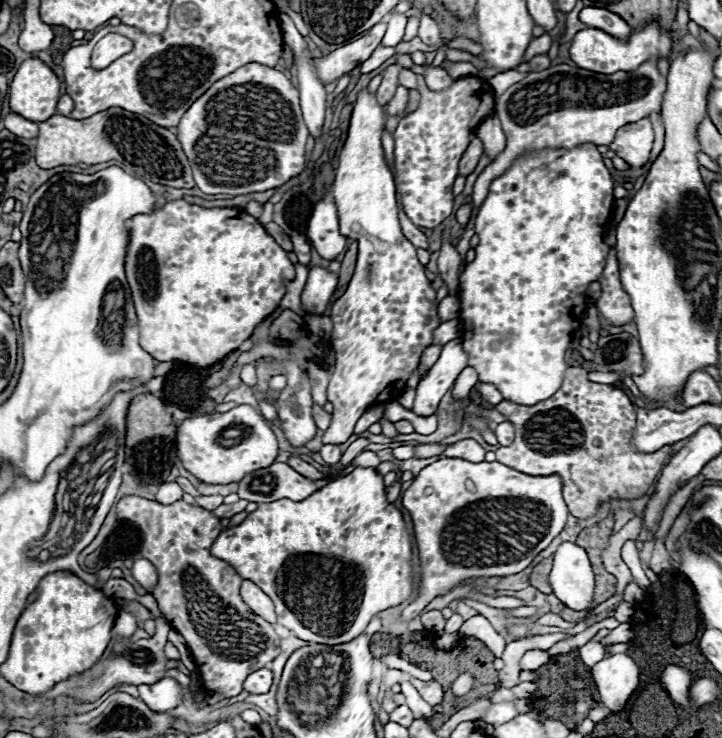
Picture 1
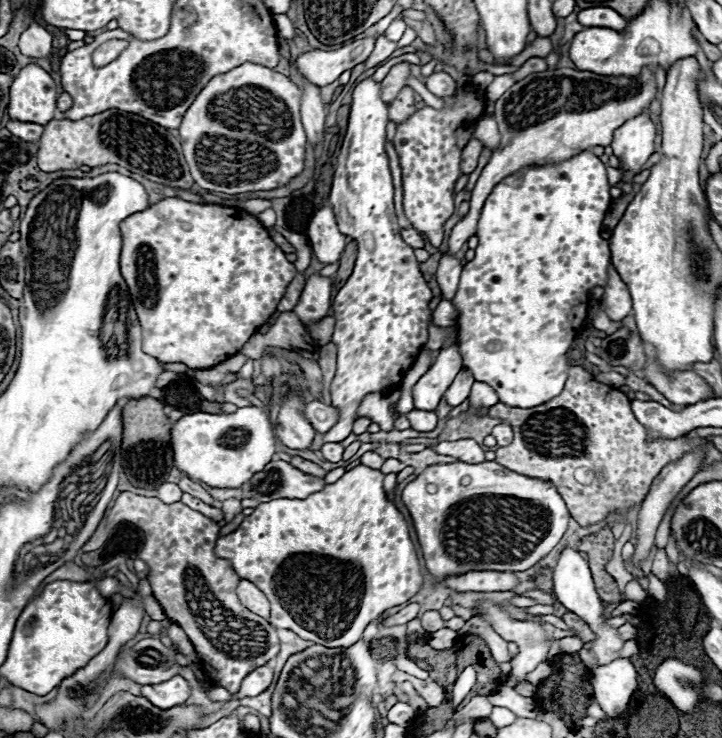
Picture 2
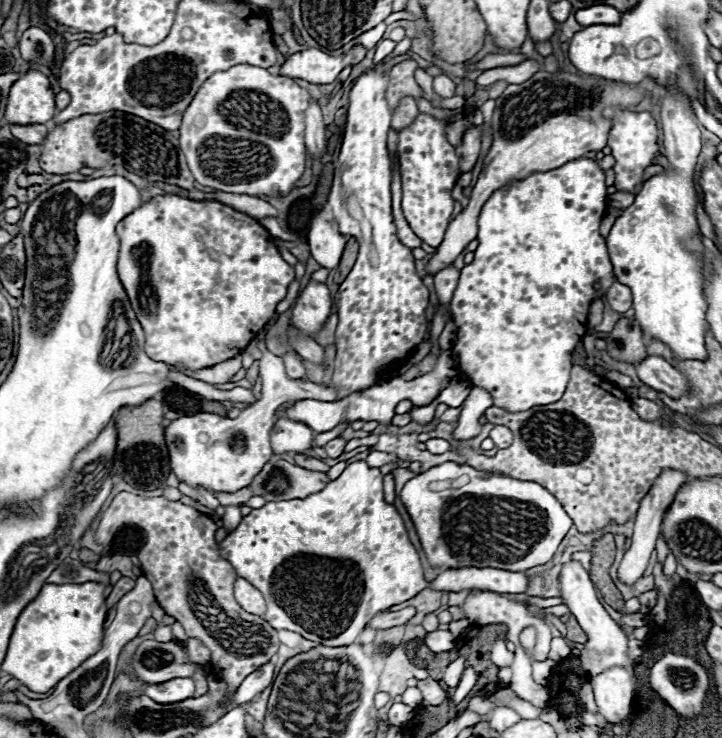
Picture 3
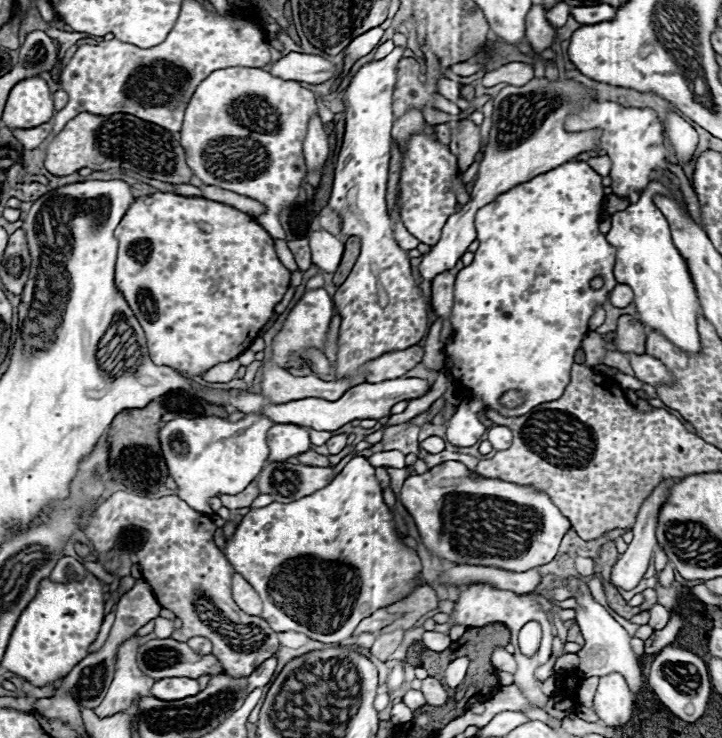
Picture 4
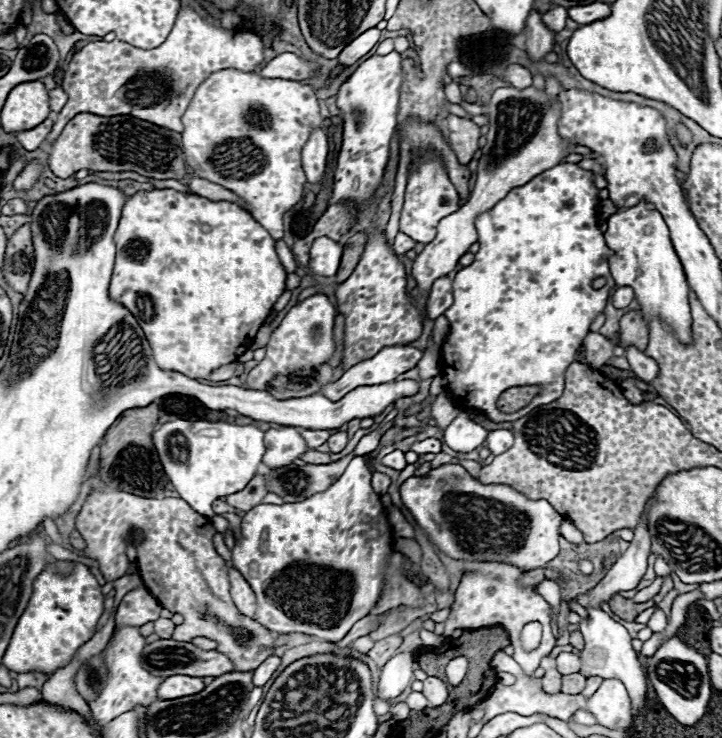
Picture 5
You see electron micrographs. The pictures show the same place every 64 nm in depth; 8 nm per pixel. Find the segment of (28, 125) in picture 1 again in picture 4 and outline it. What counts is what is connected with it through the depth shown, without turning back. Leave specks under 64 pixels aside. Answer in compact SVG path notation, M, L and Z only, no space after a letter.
M52 120L34 128L14 128L12 134L22 142L24 148L38 148L52 132Z

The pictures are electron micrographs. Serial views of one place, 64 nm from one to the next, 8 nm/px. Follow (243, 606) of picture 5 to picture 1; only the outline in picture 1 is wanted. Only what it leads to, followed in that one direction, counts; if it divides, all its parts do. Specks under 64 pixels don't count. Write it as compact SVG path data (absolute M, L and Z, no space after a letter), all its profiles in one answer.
M244 580L242 582L242 588L240 588L240 594L244 598L244 602L252 608L254 614L262 616L266 622L270 624L276 624L276 612L274 612L274 604L272 600L256 586L252 584L250 580Z

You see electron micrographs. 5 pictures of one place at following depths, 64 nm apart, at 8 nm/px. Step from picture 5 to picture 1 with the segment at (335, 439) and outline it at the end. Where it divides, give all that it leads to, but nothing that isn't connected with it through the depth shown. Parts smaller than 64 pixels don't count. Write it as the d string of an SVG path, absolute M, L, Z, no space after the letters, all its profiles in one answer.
M324 444L324 446L320 448L320 456L324 458L324 462L326 462L326 464L336 464L336 462L340 460L342 452L338 450L338 446L336 446L336 444Z

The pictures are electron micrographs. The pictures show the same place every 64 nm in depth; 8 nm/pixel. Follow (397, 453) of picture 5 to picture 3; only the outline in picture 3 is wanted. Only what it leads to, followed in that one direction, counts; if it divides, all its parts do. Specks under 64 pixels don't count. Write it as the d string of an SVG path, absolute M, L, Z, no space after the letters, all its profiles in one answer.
M370 452L368 456L366 456L366 464L370 466L370 468L380 468L380 466L384 466L384 464L388 464L388 462L400 462L398 460L398 456L392 456L392 454L384 454L384 452Z

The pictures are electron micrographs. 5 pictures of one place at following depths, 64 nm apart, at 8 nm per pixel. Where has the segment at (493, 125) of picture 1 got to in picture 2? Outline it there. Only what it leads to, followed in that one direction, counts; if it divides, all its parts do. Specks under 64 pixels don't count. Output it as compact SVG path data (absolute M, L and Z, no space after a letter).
M484 116L482 120L476 122L474 128L474 136L490 150L496 150L500 146L500 132L498 132L498 124L492 116Z

